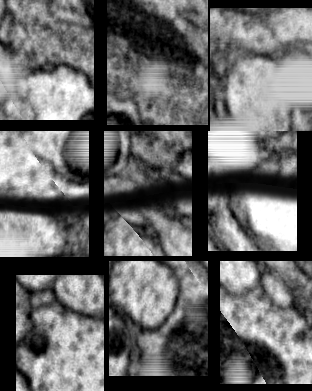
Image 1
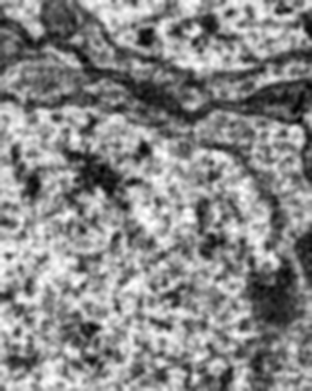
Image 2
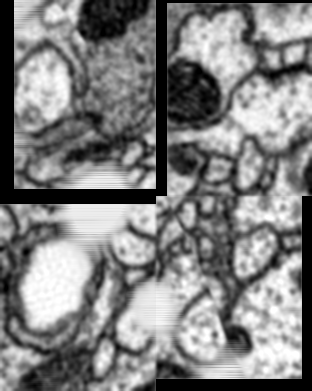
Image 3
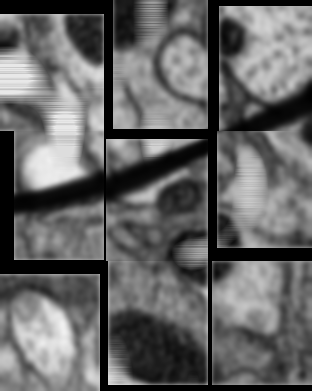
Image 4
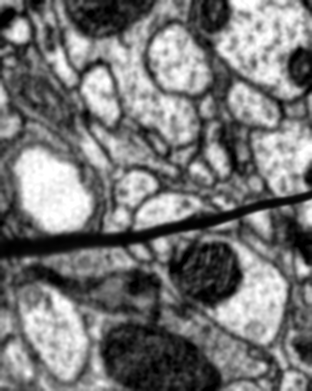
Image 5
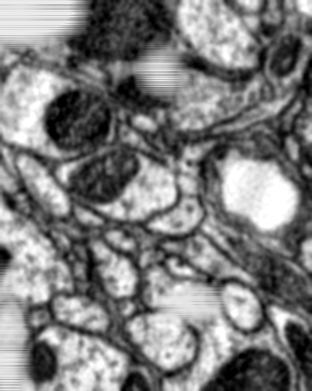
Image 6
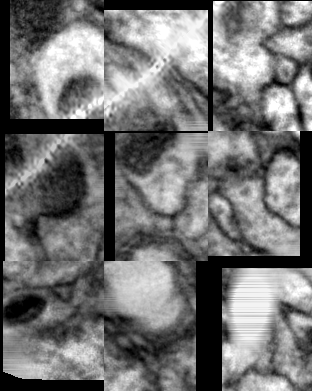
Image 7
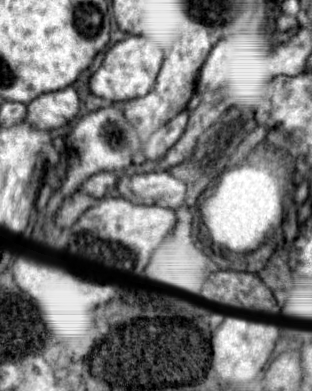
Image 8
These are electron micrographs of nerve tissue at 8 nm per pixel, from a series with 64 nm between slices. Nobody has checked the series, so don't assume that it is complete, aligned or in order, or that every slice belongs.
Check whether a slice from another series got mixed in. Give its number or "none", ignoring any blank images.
2

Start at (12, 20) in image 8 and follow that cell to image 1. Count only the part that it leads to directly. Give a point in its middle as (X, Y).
(84, 376)

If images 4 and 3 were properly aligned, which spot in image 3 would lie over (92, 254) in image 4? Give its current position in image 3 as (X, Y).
(89, 134)

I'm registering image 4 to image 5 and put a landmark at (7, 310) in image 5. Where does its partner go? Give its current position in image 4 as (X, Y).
(0, 321)

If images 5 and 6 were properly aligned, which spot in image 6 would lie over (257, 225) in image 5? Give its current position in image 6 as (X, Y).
(44, 177)

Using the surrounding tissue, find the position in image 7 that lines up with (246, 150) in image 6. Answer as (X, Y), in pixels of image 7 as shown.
(104, 281)

